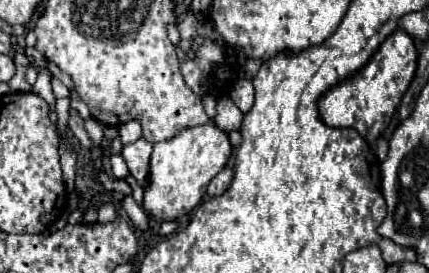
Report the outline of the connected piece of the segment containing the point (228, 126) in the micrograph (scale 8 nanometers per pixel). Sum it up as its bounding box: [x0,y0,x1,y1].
[215,99,243,131]

